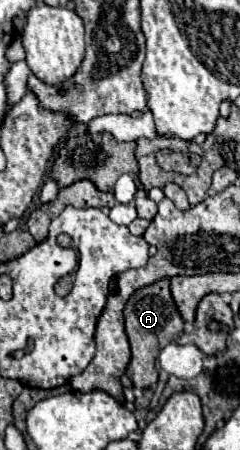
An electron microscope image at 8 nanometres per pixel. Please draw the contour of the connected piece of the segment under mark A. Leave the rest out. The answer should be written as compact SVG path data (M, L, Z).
M159 280L155 284L143 286L133 292L133 296L125 304L125 332L131 344L131 362L127 366L127 376L131 378L135 388L153 388L157 384L157 368L155 360L163 344L173 342L183 332L183 318L173 302L169 280Z

